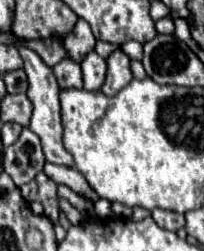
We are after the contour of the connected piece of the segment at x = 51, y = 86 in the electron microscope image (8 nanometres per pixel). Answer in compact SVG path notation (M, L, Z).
M16 43L16 49L20 51L22 59L24 59L24 71L28 75L28 99L32 101L32 121L30 121L30 131L34 131L40 141L42 141L42 149L44 149L44 157L48 163L56 163L56 165L66 165L66 167L72 167L72 155L68 155L68 151L64 149L64 143L62 143L62 123L60 123L60 99L58 99L58 93L60 93L60 87L58 87L58 81L52 73L52 67L48 67L40 55L36 51L32 51L30 47L26 47L24 43Z

